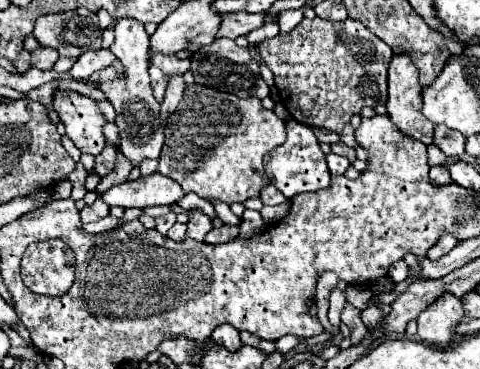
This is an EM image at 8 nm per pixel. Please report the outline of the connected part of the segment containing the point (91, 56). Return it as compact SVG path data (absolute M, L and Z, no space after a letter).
M88 50L72 66L70 74L74 76L74 80L88 80L94 72L98 72L100 68L106 68L108 64L114 64L114 68L120 68L120 64L116 64L116 60L112 60L110 50Z

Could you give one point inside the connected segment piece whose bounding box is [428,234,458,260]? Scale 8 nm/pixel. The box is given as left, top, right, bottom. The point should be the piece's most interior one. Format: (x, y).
(446, 243)

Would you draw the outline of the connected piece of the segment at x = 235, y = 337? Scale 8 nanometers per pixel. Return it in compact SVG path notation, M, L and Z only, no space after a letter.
M222 324L220 328L216 328L216 332L212 334L212 340L220 346L224 346L228 352L236 352L242 342L240 342L240 332L236 328L232 328L230 324Z

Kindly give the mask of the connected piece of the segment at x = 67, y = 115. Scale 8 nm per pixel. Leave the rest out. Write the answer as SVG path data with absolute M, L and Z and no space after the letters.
M58 90L52 104L76 148L80 152L98 156L106 144L106 138L102 134L102 126L106 124L106 120L98 110L96 100L70 90L60 94Z

